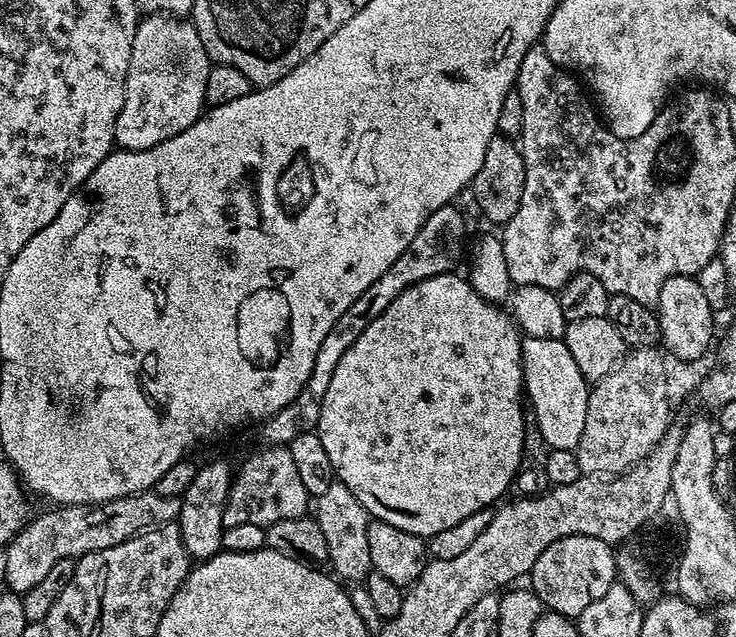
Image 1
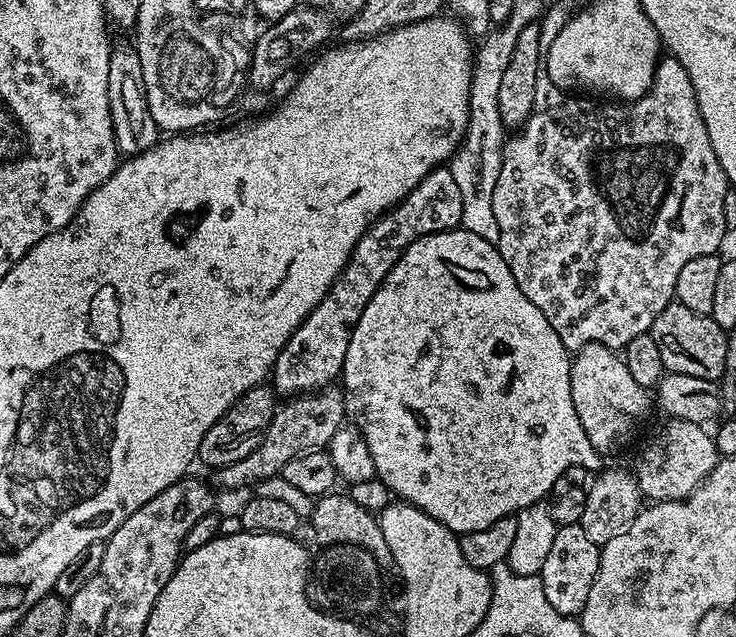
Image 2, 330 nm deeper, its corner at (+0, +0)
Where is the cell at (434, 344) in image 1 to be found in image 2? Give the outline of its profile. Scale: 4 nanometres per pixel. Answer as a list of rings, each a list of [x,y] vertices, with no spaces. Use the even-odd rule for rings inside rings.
[[[462,226],[452,228],[448,232],[435,232],[429,236],[423,236],[420,240],[415,240],[410,247],[401,254],[398,262],[386,274],[386,278],[382,282],[382,286],[378,286],[378,290],[374,294],[374,298],[370,298],[370,302],[366,306],[366,310],[362,310],[362,318],[358,318],[358,322],[352,331],[350,338],[350,346],[346,346],[346,362],[342,373],[342,391],[344,394],[344,411],[347,419],[351,421],[355,428],[360,431],[362,438],[366,438],[366,446],[370,446],[370,458],[374,458],[374,470],[381,482],[386,485],[388,491],[393,497],[399,498],[403,503],[412,504],[416,508],[422,509],[426,514],[430,514],[432,518],[438,522],[442,522],[442,526],[446,526],[450,531],[463,534],[465,532],[473,532],[474,530],[486,530],[486,526],[490,526],[494,522],[498,522],[507,516],[515,516],[517,512],[522,511],[526,506],[531,504],[539,504],[551,492],[554,482],[564,479],[566,470],[570,466],[584,466],[589,474],[596,474],[602,468],[602,456],[590,444],[590,439],[586,436],[582,423],[578,420],[577,411],[574,408],[574,401],[571,397],[571,366],[573,357],[570,355],[566,346],[562,346],[562,338],[558,338],[554,326],[550,326],[550,322],[546,322],[546,314],[542,314],[542,310],[538,310],[538,306],[534,306],[534,302],[530,302],[530,298],[526,298],[526,294],[522,294],[522,290],[518,286],[518,282],[514,282],[514,274],[510,274],[510,266],[506,266],[506,262],[502,258],[500,249],[495,244],[486,242],[486,238],[478,238],[478,234],[467,232]]]

